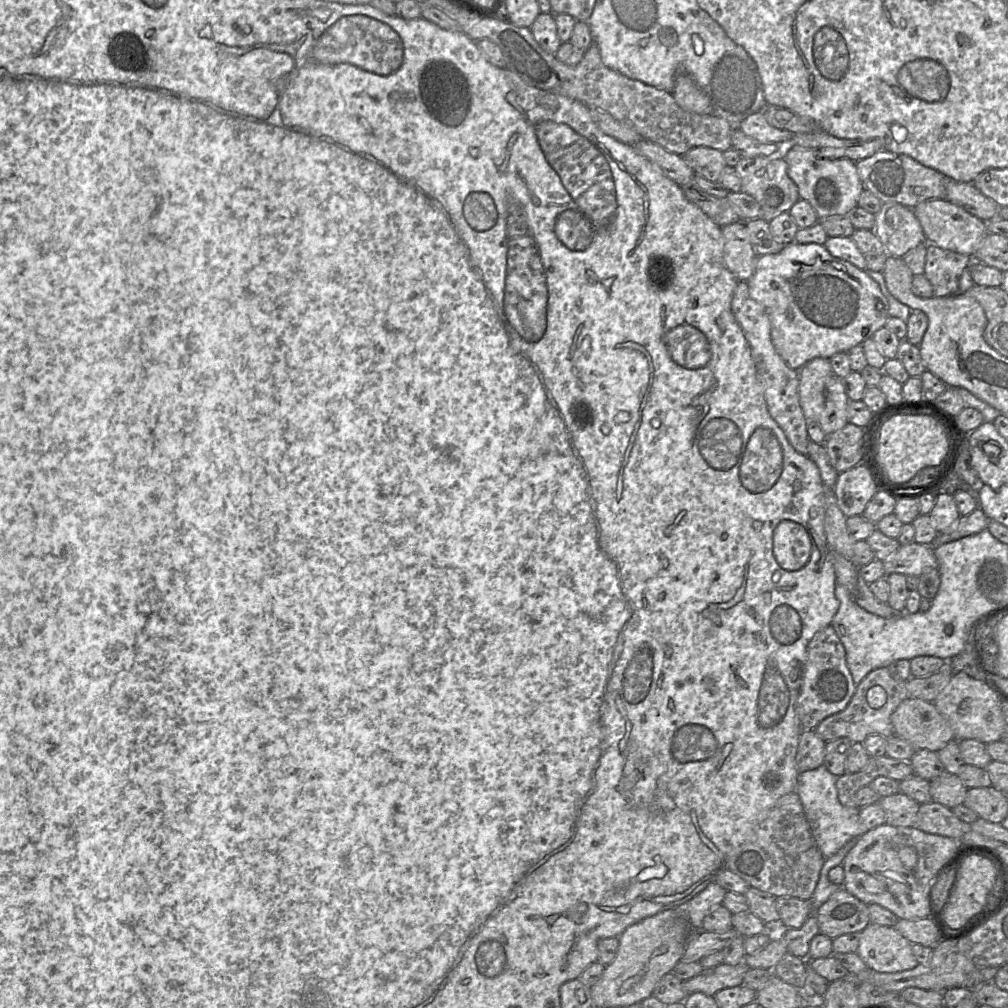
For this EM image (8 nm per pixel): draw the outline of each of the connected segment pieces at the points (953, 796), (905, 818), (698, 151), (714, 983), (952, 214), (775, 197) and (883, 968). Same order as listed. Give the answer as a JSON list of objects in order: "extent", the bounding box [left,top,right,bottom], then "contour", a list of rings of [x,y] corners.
[{"extent":[930,770,967,808],"contour":[[[945,770],[930,781],[932,801],[948,808],[963,804],[967,789],[957,774]]]},{"extent":[879,793,919,827],"contour":[[[904,793],[881,797],[879,801],[885,811],[885,823],[897,827],[910,827],[914,825],[919,809],[919,803]]]},{"extent":[682,147,727,182],"contour":[[[694,147],[682,157],[696,174],[712,182],[720,179],[723,169],[727,166],[723,152],[710,147]]]},{"extent":[684,963,747,996],"contour":[[[722,963],[713,968],[704,968],[697,976],[684,982],[685,991],[688,994],[700,992],[709,996],[726,988],[743,985],[743,979],[747,971],[744,963],[729,965]]]},{"extent":[913,199,988,258],"contour":[[[947,199],[928,200],[916,205],[913,210],[922,226],[926,242],[942,249],[967,254],[974,258],[981,241],[988,233],[983,220]]]},{"extent":[734,157,800,221],"contour":[[[743,157],[734,168],[741,179],[741,191],[757,200],[762,209],[761,217],[767,221],[771,221],[783,212],[788,212],[800,199],[798,187],[788,175],[788,164],[784,158]]]},{"extent":[856,923,919,973],"contour":[[[870,923],[860,932],[856,953],[867,968],[880,973],[911,970],[919,964],[912,943],[894,927],[875,923]]]}]

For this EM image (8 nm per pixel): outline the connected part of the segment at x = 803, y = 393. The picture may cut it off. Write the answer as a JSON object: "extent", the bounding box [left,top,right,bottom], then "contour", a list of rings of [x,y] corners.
{"extent":[798,358,848,436],"contour":[[[814,358],[798,371],[799,399],[807,421],[817,423],[826,436],[842,429],[848,423],[848,405],[843,379],[832,369],[829,359]]]}

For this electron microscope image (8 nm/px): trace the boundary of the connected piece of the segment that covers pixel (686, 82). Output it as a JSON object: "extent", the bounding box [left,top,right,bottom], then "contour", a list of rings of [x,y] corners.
{"extent":[671,73,713,115],"contour":[[[679,73],[676,76],[671,94],[676,103],[687,111],[702,115],[710,115],[713,112],[709,97],[688,74]]]}

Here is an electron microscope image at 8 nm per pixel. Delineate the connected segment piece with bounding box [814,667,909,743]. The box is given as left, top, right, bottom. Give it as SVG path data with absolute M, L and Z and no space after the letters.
M887 667L874 669L856 685L855 692L846 708L826 717L814 730L825 742L848 738L853 743L862 743L872 734L889 738L894 734L891 716L898 705L908 697L906 681L894 679Z

